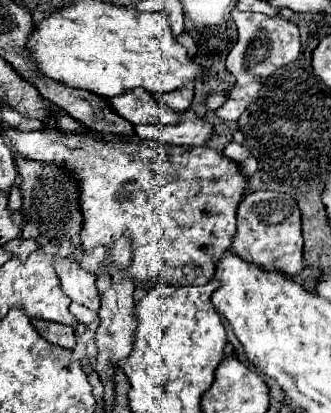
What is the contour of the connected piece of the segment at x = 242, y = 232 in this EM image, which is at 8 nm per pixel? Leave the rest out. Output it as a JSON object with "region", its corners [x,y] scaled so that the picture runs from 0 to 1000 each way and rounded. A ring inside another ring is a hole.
{"region":[[[840,462],[743,467],[719,496],[713,564],[701,574],[695,613],[731,622],[749,637],[773,637],[798,656],[840,656],[864,671],[894,666],[912,651],[912,559],[906,511],[882,477]]]}

